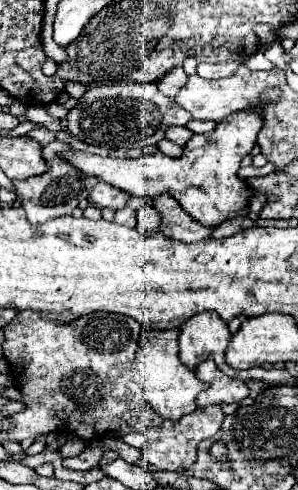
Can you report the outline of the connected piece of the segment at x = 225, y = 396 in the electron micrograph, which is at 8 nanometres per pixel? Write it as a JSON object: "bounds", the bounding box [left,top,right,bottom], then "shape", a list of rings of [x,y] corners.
{"bounds":[195,358,249,406],"shape":[[[213,358],[201,362],[201,366],[197,366],[195,370],[197,378],[201,378],[203,382],[209,382],[209,388],[203,390],[197,396],[197,406],[207,406],[207,404],[223,404],[223,402],[241,402],[243,398],[249,396],[249,388],[243,380],[237,378],[229,378],[227,374],[223,374],[217,364],[213,362]]]}

